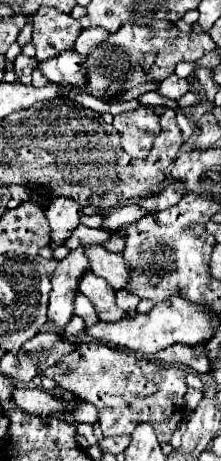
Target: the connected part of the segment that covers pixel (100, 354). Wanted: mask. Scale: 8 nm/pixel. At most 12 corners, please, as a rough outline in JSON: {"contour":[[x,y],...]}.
{"contour":[[82,343],[42,375],[98,409],[104,437],[168,443],[186,371]]}

